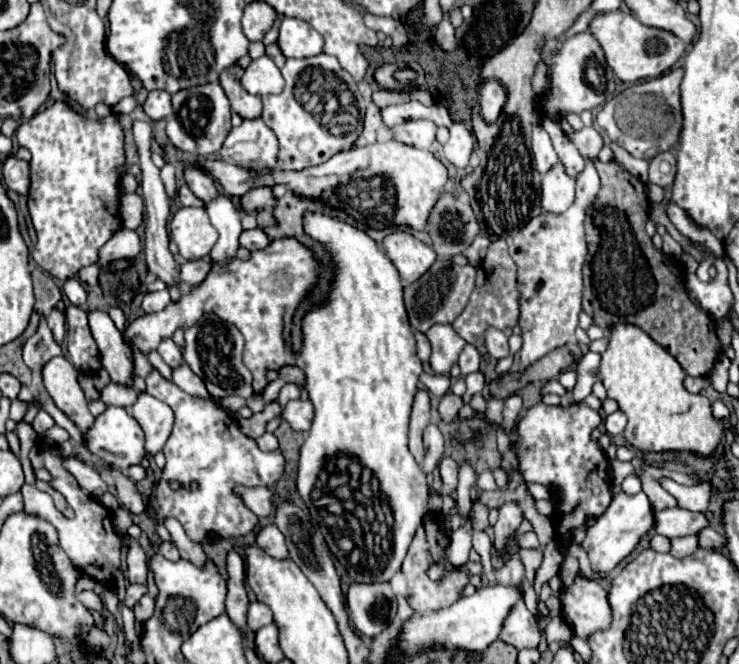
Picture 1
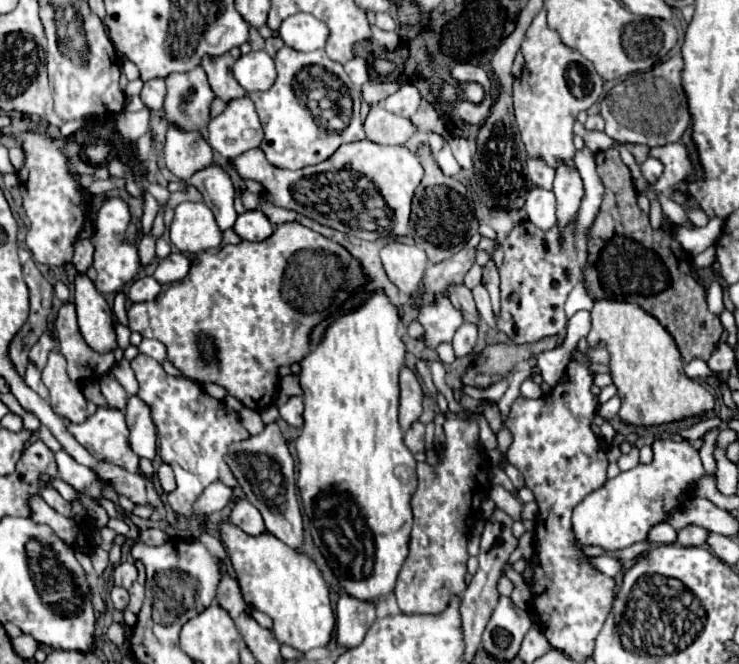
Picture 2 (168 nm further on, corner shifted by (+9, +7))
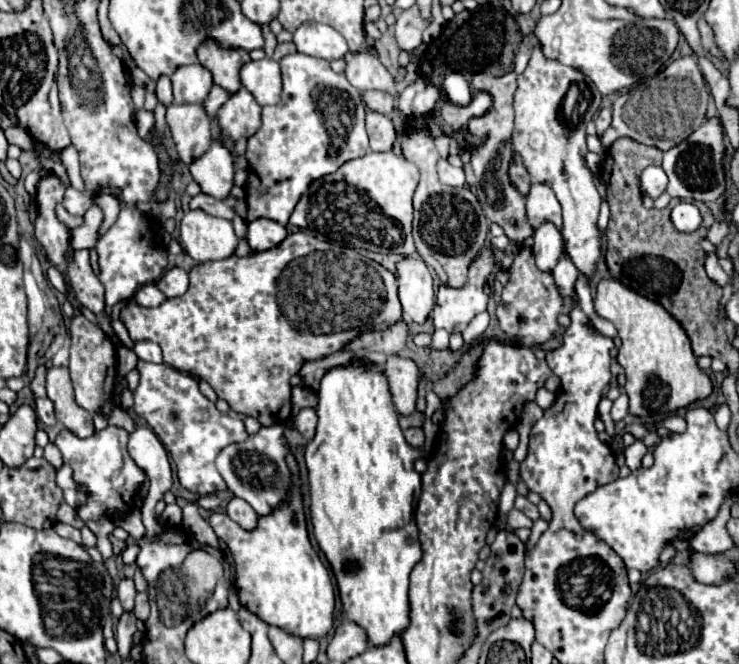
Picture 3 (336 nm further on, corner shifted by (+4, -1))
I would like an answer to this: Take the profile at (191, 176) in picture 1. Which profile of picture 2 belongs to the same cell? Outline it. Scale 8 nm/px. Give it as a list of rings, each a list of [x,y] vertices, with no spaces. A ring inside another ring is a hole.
[[[169,123],[165,143],[165,163],[171,173],[187,181],[195,171],[207,167],[213,159],[213,149],[203,139],[201,131],[183,131]]]

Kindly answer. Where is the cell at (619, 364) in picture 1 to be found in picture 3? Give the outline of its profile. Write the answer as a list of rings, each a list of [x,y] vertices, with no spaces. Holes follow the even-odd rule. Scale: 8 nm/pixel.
[[[608,279],[598,283],[594,309],[616,327],[618,337],[622,339],[616,361],[626,373],[624,389],[630,397],[630,413],[634,417],[648,417],[650,411],[666,415],[702,401],[712,393],[712,381],[698,369],[688,335],[684,335],[680,323],[676,323],[664,307],[628,291],[622,283]]]

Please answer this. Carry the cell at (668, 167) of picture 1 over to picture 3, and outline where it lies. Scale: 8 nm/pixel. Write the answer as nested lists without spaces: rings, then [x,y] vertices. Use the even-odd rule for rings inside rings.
[[[650,165],[644,169],[644,173],[642,173],[642,193],[644,195],[658,199],[666,191],[666,183],[668,183],[668,177],[662,171],[662,167]]]

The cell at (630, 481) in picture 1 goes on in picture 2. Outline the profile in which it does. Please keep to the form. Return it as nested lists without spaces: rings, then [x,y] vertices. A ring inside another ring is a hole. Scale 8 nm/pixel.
[[[633,447],[627,455],[621,455],[621,459],[619,459],[617,463],[619,463],[619,469],[621,469],[621,471],[627,471],[627,469],[639,465],[639,449]]]

